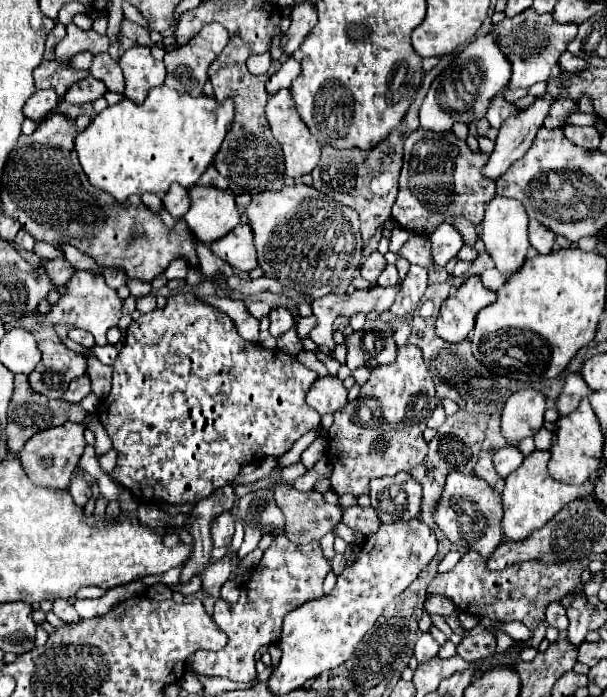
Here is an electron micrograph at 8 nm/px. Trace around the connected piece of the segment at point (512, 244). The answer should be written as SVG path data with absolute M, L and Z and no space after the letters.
M493 196L493 200L487 204L485 218L481 224L481 240L487 248L487 254L495 260L495 266L501 274L511 276L525 262L525 254L529 250L527 226L529 226L529 216L527 216L523 204L519 204L519 200Z

